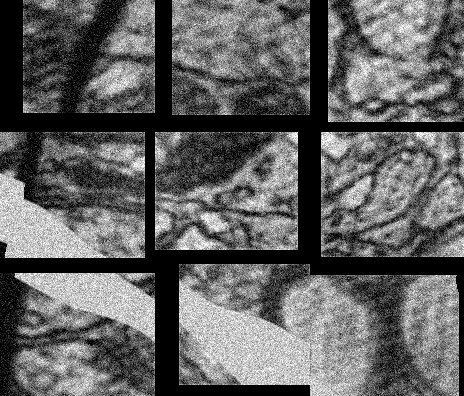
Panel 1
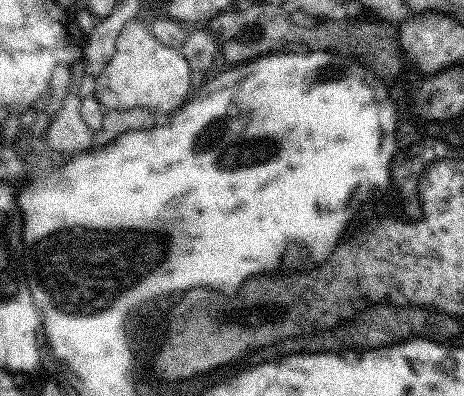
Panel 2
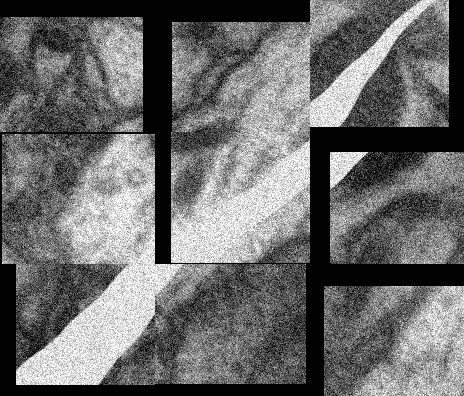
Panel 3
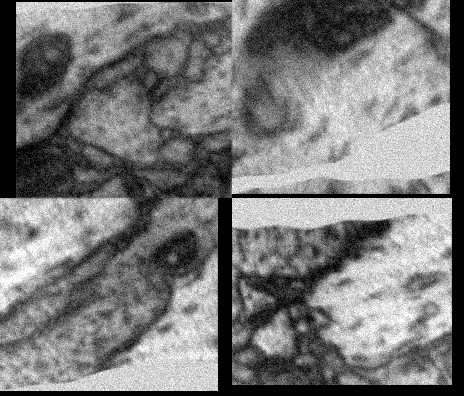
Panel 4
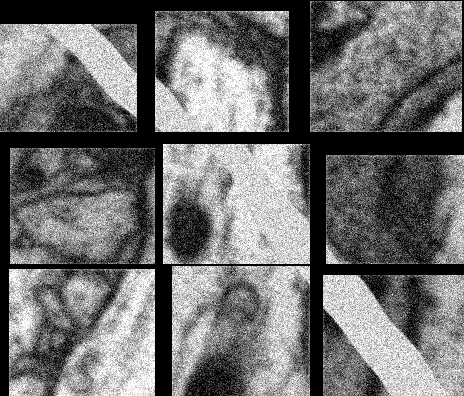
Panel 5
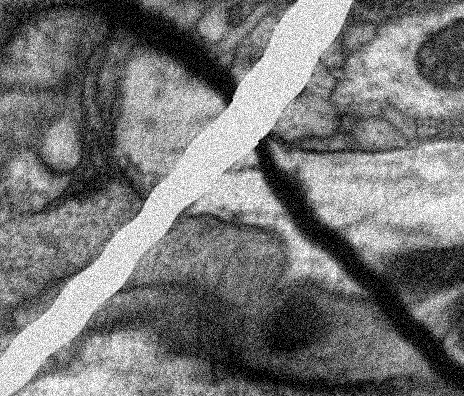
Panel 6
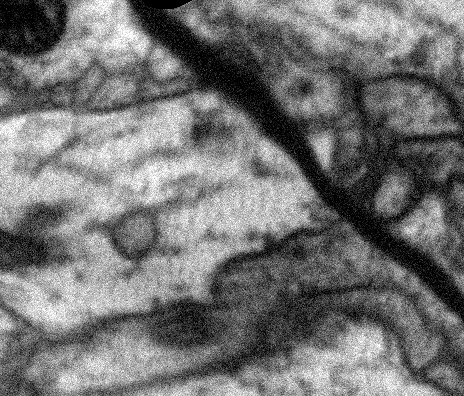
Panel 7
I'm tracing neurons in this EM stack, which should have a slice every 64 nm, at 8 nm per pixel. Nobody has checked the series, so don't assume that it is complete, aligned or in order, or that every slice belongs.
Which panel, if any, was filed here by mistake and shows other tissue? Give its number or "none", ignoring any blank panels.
1

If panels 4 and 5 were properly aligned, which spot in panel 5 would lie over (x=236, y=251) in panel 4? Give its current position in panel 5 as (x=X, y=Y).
(x=389, y=36)

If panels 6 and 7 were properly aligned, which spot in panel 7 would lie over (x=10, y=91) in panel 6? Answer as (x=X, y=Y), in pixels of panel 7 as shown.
(x=452, y=137)

